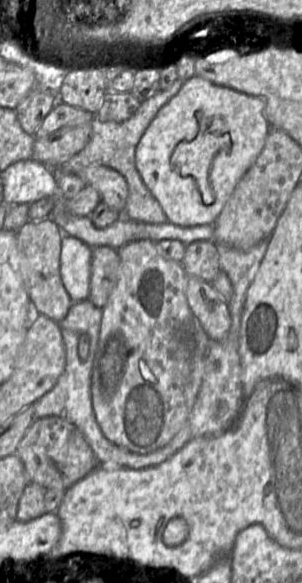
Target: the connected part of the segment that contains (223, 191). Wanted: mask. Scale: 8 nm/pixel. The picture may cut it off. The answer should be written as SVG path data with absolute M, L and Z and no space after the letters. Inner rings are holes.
M195 75L183 83L179 92L158 111L157 115L144 132L135 151L136 168L147 188L160 204L169 223L180 227L211 225L216 221L239 180L261 153L270 129L271 125L265 117L264 104L261 99L238 92L229 87L214 84L209 80Z

